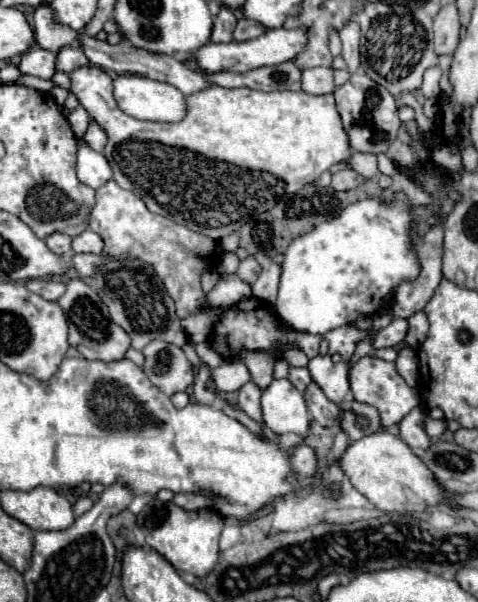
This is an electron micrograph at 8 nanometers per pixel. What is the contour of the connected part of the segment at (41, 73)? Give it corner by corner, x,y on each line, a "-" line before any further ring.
37,48
37,50
27,52
27,54
21,58
19,70
21,70
23,74
31,74
31,76
39,76
39,78
51,80
53,74
57,72
57,70
55,70
55,58
57,58
57,52

